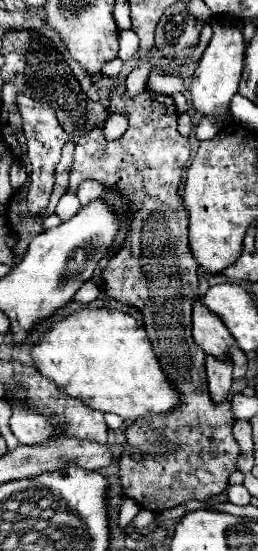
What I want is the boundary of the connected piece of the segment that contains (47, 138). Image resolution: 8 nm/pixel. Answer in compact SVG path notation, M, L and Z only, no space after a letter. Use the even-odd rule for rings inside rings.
M116 85L110 89L108 95L108 115L112 113L122 113L128 117L128 129L126 133L116 139L108 141L102 125L94 127L86 135L68 135L58 119L56 111L40 101L32 99L26 93L18 93L18 109L22 115L22 131L28 141L28 157L32 161L32 173L30 173L30 189L28 189L28 207L32 213L44 213L50 195L52 195L52 185L54 185L54 169L56 163L60 161L60 149L66 141L76 143L76 159L74 159L74 171L70 179L70 191L76 193L78 185L82 181L98 181L102 183L104 189L112 189L124 195L126 199L126 209L130 213L130 233L122 243L122 249L112 255L108 265L102 269L102 287L104 291L108 289L108 297L124 303L138 307L144 315L144 325L150 337L150 343L162 363L162 369L170 383L180 391L180 401L178 405L162 415L150 415L146 419L138 419L132 427L126 431L126 441L132 447L138 447L142 451L142 461L130 459L130 455L120 457L120 479L122 479L122 489L124 495L134 499L140 507L160 513L172 507L178 507L186 501L208 501L220 493L226 491L228 487L228 477L232 471L236 471L236 459L240 455L240 447L232 435L232 425L234 425L234 415L232 407L228 401L214 405L210 401L208 389L206 389L206 369L204 369L204 351L194 343L190 327L188 325L178 325L176 321L192 321L192 303L200 299L198 293L198 263L190 253L188 247L188 211L184 207L184 201L180 197L180 183L182 183L182 169L186 167L190 159L190 143L186 137L182 137L176 129L178 125L178 109L176 103L170 95L156 93L152 89L140 91L136 97L128 95L124 87Z

